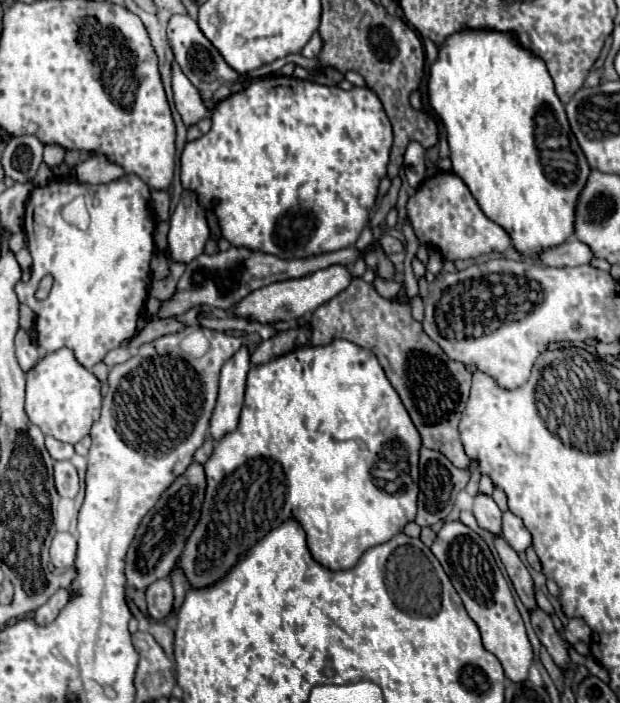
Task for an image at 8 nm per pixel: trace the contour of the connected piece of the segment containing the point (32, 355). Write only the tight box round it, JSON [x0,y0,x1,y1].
[15,329,41,373]

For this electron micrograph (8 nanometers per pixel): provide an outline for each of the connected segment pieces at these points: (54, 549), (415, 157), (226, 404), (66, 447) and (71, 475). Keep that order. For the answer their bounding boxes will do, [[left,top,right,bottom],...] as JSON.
[[51,533,77,569],[405,141,425,187],[209,347,249,441],[45,437,75,459],[55,461,79,497]]

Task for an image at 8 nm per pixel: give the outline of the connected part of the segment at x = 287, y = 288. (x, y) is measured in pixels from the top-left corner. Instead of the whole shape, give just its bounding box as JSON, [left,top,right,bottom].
[229,267,351,323]

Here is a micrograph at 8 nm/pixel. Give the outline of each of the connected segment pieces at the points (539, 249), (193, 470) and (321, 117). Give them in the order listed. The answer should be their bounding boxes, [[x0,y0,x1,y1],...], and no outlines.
[[429,33,587,261],[125,463,205,591],[181,75,393,259]]

